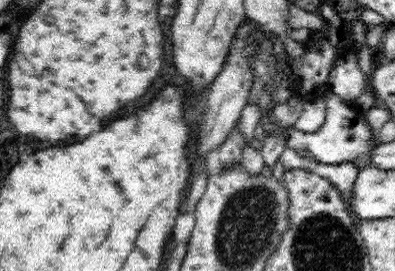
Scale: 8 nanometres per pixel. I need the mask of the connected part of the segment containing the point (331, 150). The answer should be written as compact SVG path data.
M330 92L324 96L326 101L325 124L315 133L305 133L300 130L293 130L287 141L287 148L303 148L310 151L322 164L338 164L345 160L357 160L359 169L363 166L371 166L368 163L369 153L377 146L371 144L370 133L363 122L363 113L356 107L344 103L337 94Z

